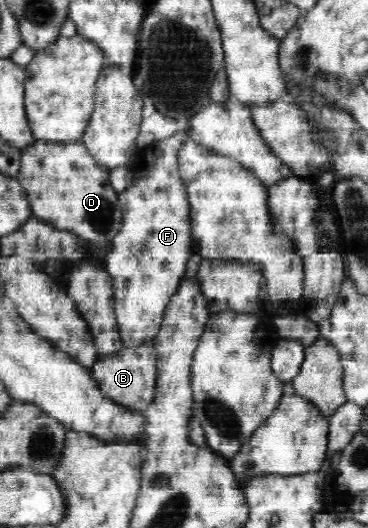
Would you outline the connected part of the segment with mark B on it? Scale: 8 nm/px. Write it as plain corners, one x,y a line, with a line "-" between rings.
151,344
124,346
116,353
98,356
88,369
99,392
105,398
129,411
144,409
155,391
155,355

